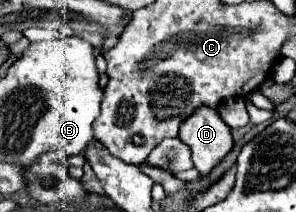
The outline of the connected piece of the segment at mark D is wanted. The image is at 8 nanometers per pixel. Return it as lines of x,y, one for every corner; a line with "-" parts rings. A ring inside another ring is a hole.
207,105
199,107
181,123
179,139
191,149
193,165
203,175
233,149
231,129
219,113

